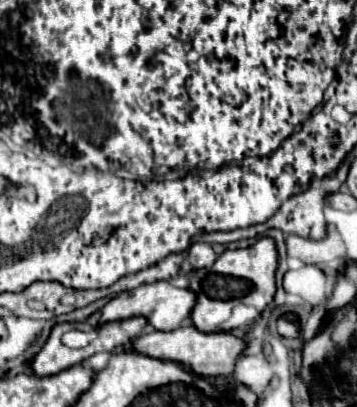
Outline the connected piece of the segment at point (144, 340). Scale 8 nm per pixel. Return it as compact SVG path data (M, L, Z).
M183 324L177 330L171 332L151 332L135 338L131 342L131 348L143 356L151 356L165 362L175 362L185 366L195 378L215 378L223 372L233 372L235 362L239 354L245 348L245 342L241 338L235 338L233 334L205 334L193 328L191 324Z

